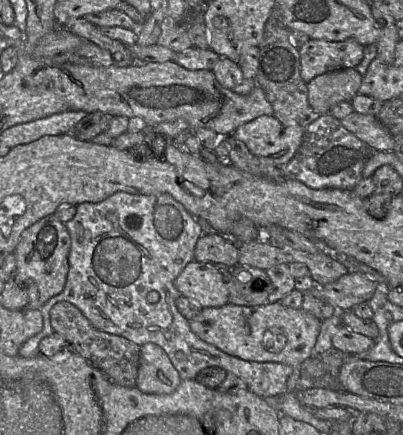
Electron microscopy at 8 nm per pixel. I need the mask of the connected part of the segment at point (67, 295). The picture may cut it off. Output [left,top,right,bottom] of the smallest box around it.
[19,192,293,398]

